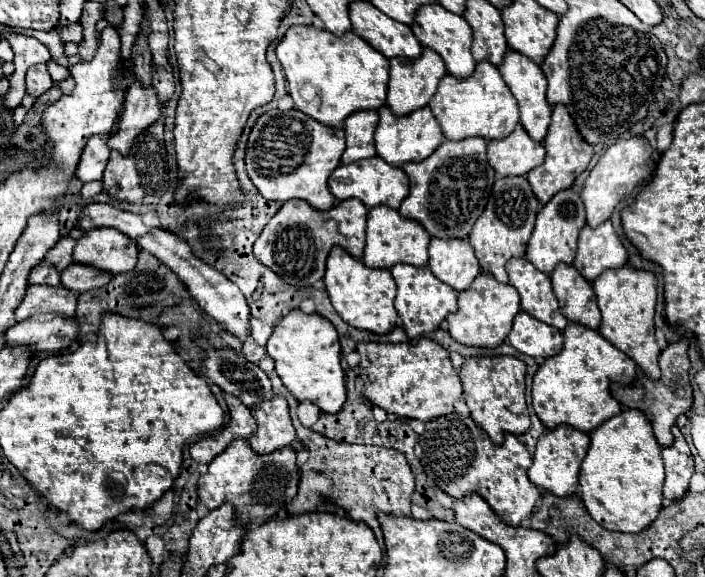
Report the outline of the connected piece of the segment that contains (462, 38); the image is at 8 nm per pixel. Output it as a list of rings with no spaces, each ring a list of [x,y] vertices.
[[[428,4],[424,8],[418,10],[416,20],[412,24],[412,32],[418,38],[418,42],[424,48],[434,50],[436,54],[440,54],[440,58],[444,60],[446,72],[454,78],[468,78],[474,72],[474,58],[470,54],[470,44],[472,44],[472,28],[468,26],[468,22],[462,16],[456,16],[452,12],[448,12],[446,8],[442,8],[440,4]]]

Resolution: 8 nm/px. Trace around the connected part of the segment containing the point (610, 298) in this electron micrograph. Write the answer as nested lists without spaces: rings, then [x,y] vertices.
[[[630,266],[602,272],[592,282],[598,308],[602,312],[602,324],[598,332],[612,344],[618,346],[626,356],[632,356],[636,366],[650,378],[660,378],[658,368],[658,346],[654,340],[654,306],[656,306],[656,276],[652,272],[640,272]]]

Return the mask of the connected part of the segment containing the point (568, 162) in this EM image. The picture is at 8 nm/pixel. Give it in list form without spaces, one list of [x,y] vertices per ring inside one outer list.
[[[554,106],[548,134],[542,144],[546,148],[546,158],[540,166],[536,166],[530,174],[526,174],[526,180],[530,180],[530,188],[534,188],[534,196],[538,196],[538,202],[546,204],[556,192],[570,188],[578,178],[578,174],[586,170],[590,158],[594,156],[594,146],[582,140],[572,116],[566,112],[564,106]]]

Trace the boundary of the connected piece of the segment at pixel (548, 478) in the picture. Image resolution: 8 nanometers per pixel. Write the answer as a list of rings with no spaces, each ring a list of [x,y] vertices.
[[[558,426],[554,430],[548,430],[542,434],[542,438],[536,444],[536,454],[534,454],[534,462],[528,468],[528,478],[530,482],[534,482],[538,488],[558,496],[558,498],[566,498],[566,496],[574,496],[576,488],[578,488],[578,472],[580,472],[580,464],[588,452],[590,446],[590,438],[584,432],[578,432],[576,428],[568,428],[568,426]]]

